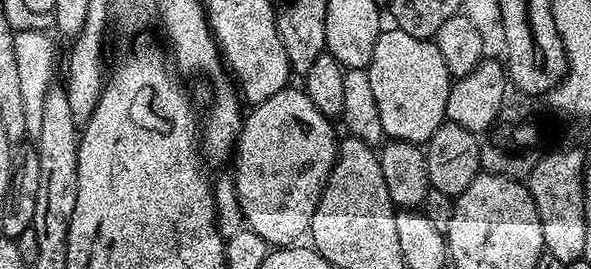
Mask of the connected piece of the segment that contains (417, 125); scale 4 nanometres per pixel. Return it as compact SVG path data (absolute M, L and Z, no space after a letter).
M394 27L388 29L388 33L387 30L380 32L373 47L373 59L366 67L377 102L377 112L381 114L381 127L390 140L426 143L445 122L453 80L451 72L445 67L445 59L441 59L441 51L437 51L434 40L417 39Z

